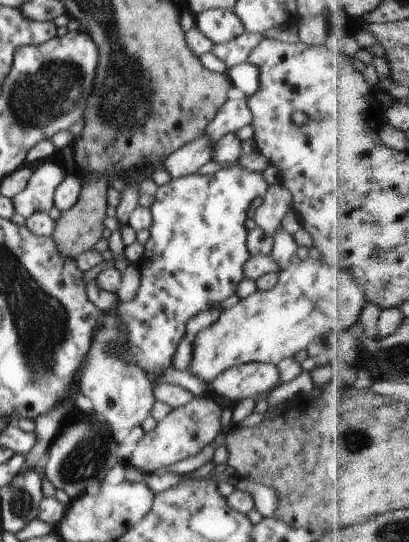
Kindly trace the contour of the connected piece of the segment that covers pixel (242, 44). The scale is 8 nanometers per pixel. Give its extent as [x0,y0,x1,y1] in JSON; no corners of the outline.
[211,32,264,68]

